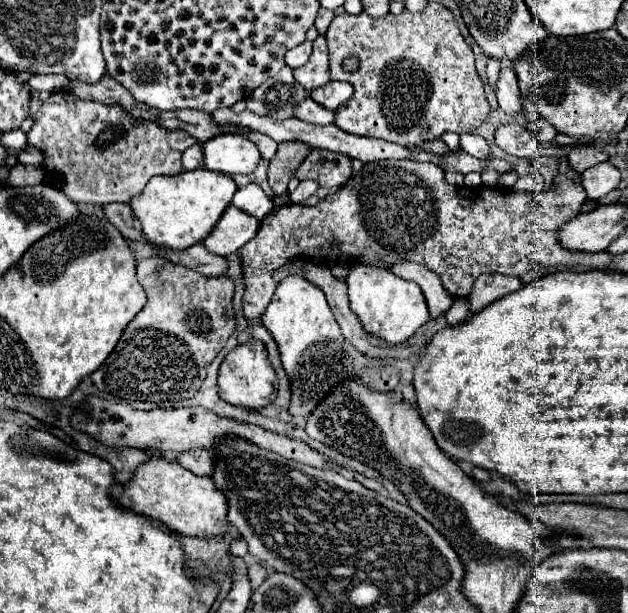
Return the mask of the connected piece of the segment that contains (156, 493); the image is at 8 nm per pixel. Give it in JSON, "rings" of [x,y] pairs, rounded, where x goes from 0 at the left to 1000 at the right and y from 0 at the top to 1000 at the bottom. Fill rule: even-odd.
{"rings":[[[247,746],[234,755],[228,755],[205,791],[199,791],[193,804],[193,827],[202,834],[212,834],[218,840],[247,847],[260,856],[266,856],[272,866],[285,873],[333,879],[333,876],[355,876],[361,866],[361,811],[352,798],[342,798],[342,788],[333,778],[314,778],[304,768],[291,765],[282,752],[269,752],[263,746]]]}

